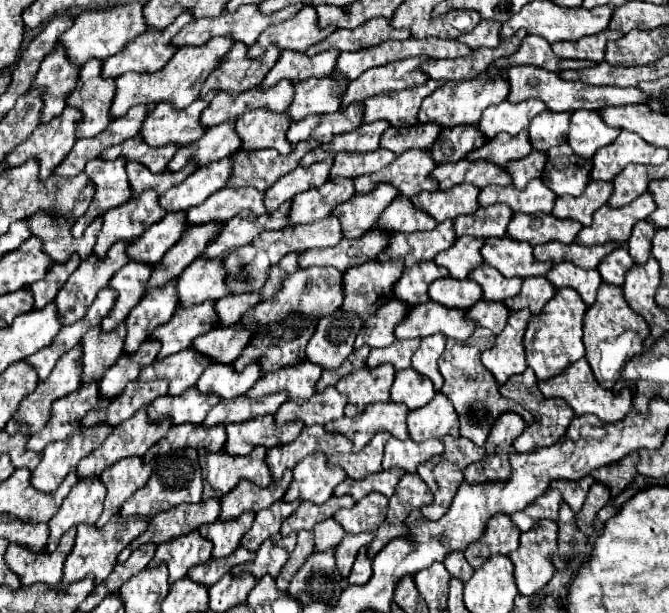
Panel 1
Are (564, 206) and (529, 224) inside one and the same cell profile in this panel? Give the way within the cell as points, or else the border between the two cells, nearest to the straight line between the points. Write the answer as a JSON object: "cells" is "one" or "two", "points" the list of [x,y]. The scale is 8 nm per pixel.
{"cells":"two","points":[[552,213],[555,217],[558,217],[559,219],[571,218],[577,220],[584,226]]}

